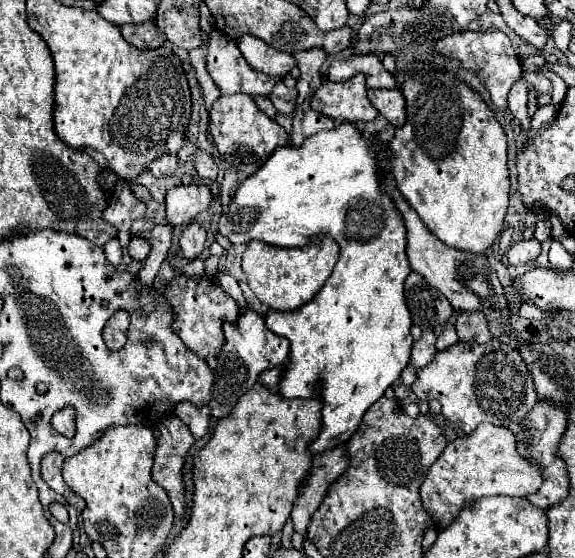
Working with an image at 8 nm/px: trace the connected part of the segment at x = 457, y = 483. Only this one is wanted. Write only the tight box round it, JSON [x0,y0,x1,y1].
[419,423,543,527]

